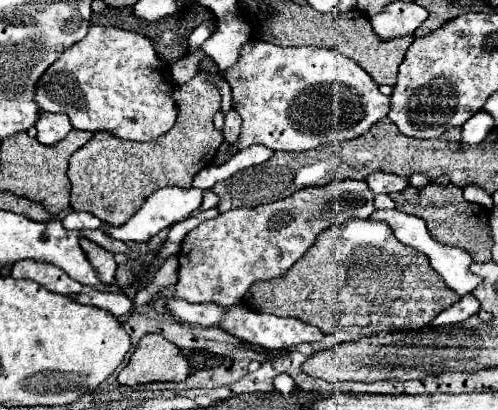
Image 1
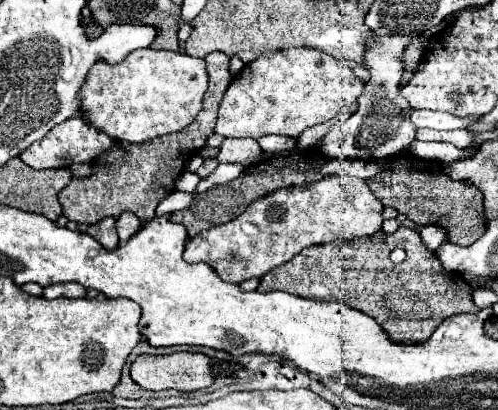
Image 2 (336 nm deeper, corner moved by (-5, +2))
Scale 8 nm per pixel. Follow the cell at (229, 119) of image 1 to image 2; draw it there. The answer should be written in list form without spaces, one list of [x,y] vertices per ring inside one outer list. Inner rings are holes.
[[[226,138],[220,146],[218,162],[222,164],[242,164],[242,166],[252,166],[260,162],[262,158],[262,148],[258,146],[256,140],[230,140]]]

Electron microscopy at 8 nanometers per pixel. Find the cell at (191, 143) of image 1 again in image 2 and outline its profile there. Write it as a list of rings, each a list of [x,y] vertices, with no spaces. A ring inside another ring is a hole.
[[[212,52],[208,54],[206,58],[206,70],[208,70],[208,76],[210,76],[210,84],[208,84],[208,90],[206,90],[206,98],[204,98],[204,106],[202,110],[198,112],[198,116],[194,118],[194,122],[186,128],[186,130],[180,130],[178,134],[168,134],[168,136],[158,136],[154,140],[148,140],[148,142],[142,142],[142,144],[130,144],[130,142],[114,142],[110,150],[102,152],[102,156],[90,160],[90,170],[92,174],[86,176],[86,178],[74,178],[60,194],[58,194],[58,200],[62,204],[62,210],[64,210],[64,216],[68,220],[74,220],[74,222],[86,222],[86,224],[94,224],[94,222],[100,222],[102,218],[118,218],[122,212],[132,212],[136,214],[142,222],[150,222],[154,218],[154,210],[158,206],[160,200],[164,200],[170,192],[176,190],[176,180],[180,178],[180,174],[184,172],[184,160],[186,156],[198,152],[208,136],[214,132],[214,126],[216,126],[216,114],[218,114],[218,106],[220,106],[220,100],[232,80],[230,72],[228,72],[228,56],[222,54],[222,52]]]

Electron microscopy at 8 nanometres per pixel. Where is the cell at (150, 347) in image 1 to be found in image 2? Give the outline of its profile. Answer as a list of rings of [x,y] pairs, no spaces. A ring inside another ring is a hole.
[[[176,352],[170,356],[150,356],[142,354],[138,356],[132,366],[130,366],[130,376],[132,380],[146,388],[146,390],[166,390],[166,388],[176,388],[182,392],[192,392],[192,390],[202,390],[212,384],[212,374],[210,374],[210,358],[204,354],[194,354],[194,352]]]

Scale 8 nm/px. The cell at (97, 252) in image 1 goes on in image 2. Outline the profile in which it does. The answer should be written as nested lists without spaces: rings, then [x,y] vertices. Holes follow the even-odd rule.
[[[104,218],[92,226],[88,226],[88,234],[98,240],[106,250],[114,250],[118,246],[118,234],[116,234],[116,228],[114,228],[114,218]]]

